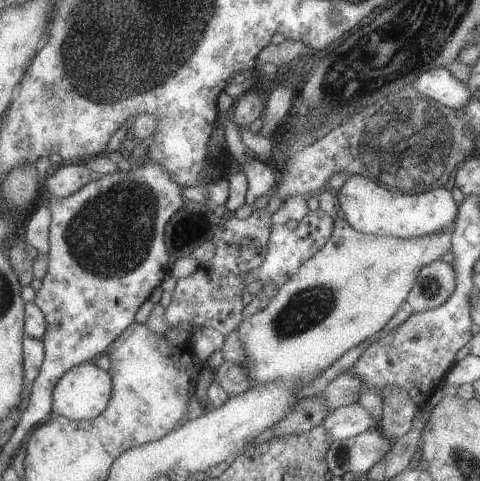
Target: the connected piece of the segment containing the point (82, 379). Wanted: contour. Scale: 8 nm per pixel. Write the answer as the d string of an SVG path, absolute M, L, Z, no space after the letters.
M94 362L74 366L65 373L53 392L53 414L74 421L91 420L103 413L112 396L112 377L108 371L99 369Z

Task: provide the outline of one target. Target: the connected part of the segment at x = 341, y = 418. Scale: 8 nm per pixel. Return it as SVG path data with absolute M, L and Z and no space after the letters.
M355 401L336 409L333 408L322 424L334 441L357 436L367 429L376 428L378 422L375 422L375 418L365 410L365 406Z

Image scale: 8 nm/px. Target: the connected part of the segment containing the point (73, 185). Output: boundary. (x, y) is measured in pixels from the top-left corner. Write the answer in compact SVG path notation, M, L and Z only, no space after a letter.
M63 163L51 176L43 179L43 184L55 198L68 197L91 180L89 171L81 163Z

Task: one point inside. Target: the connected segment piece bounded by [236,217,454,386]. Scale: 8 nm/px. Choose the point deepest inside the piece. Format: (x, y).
(349, 289)

